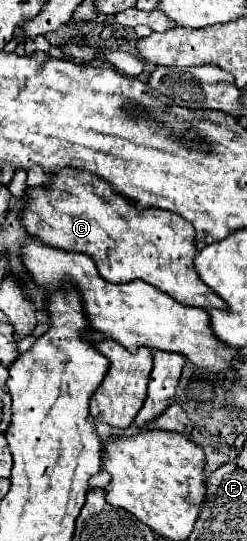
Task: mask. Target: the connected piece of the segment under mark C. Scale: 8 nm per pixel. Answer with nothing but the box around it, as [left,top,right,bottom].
[22,170,228,310]

